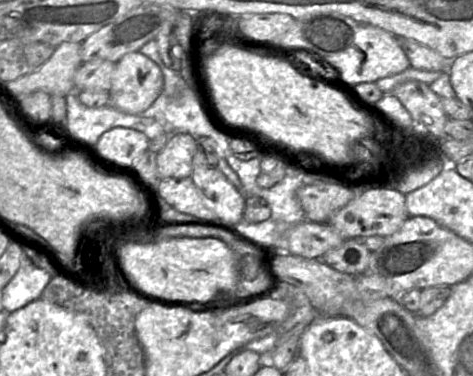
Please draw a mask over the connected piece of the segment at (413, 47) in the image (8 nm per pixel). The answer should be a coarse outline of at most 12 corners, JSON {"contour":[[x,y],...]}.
{"contour":[[397,37],[410,66],[448,72],[450,60],[429,47]]}

